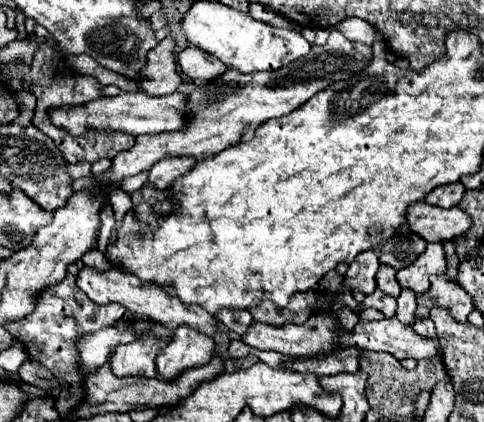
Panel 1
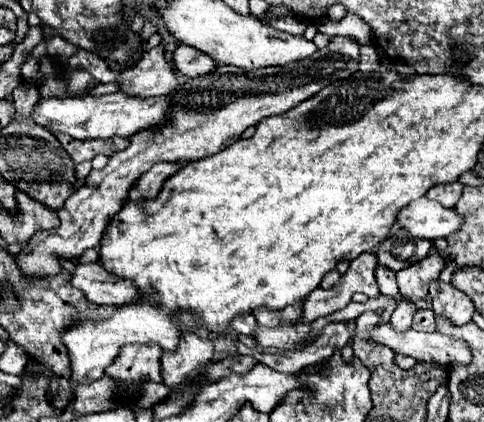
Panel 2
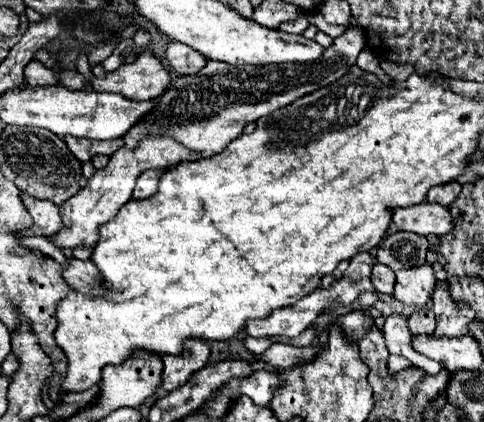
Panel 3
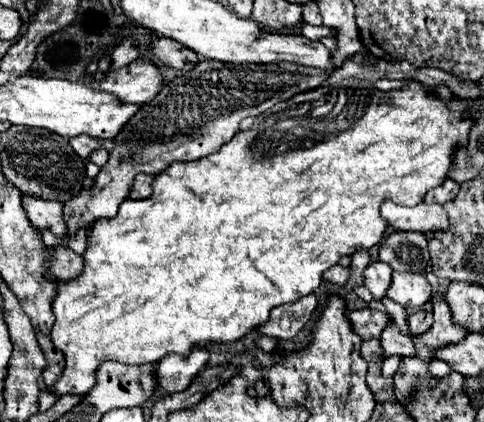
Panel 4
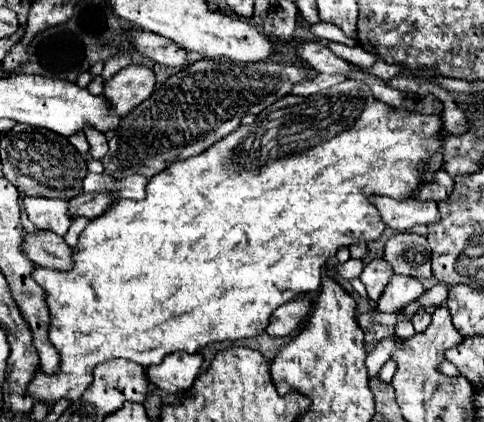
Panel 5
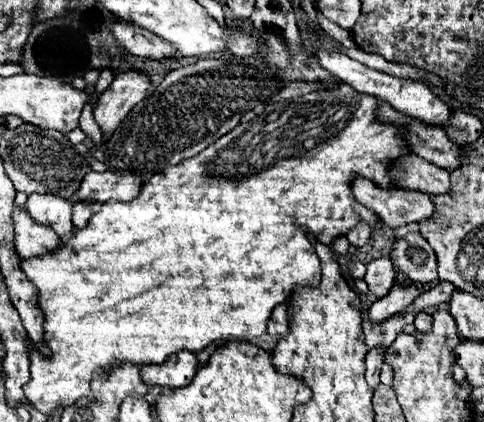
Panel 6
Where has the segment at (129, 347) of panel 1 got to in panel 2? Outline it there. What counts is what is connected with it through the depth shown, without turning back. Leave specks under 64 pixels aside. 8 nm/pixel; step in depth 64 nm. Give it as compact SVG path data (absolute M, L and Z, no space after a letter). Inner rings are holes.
M128 344L116 362L106 368L106 374L125 385L124 396L130 399L135 395L134 384L160 382L160 356L162 348L158 344Z

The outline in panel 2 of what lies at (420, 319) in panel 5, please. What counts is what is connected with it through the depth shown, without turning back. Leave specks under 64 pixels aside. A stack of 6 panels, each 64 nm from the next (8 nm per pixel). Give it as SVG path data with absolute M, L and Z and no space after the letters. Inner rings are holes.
M416 310L412 328L418 332L434 332L436 330L436 316L432 310Z

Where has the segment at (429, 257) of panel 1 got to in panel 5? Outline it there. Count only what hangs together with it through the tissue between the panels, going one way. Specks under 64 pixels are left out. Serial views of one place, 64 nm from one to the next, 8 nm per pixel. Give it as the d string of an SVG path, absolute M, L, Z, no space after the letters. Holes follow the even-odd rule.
M394 276L386 290L382 292L380 300L376 302L376 312L398 312L400 308L416 300L422 292L424 288L416 278Z

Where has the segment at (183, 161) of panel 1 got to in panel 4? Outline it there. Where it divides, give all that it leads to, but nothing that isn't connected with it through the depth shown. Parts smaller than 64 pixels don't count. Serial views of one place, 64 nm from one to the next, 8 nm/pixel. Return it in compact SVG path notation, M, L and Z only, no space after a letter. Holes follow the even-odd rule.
M138 174L130 186L130 198L132 200L140 200L140 198L148 198L152 194L152 184L154 176L152 174Z

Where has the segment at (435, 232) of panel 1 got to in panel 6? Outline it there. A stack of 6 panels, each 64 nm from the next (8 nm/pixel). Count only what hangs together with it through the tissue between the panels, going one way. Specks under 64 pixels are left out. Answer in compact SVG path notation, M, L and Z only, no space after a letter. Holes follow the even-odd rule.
M354 176L352 192L362 206L374 210L392 228L420 222L422 216L430 216L434 212L432 202L424 192L400 186L380 188L376 182L364 180L362 176Z

